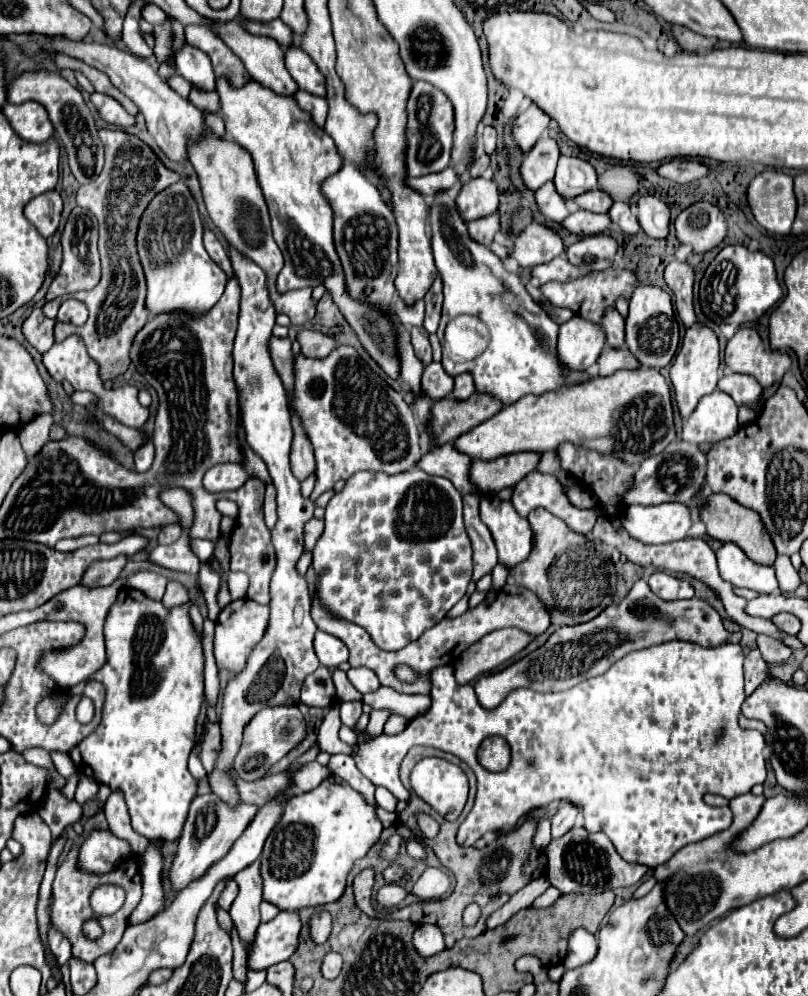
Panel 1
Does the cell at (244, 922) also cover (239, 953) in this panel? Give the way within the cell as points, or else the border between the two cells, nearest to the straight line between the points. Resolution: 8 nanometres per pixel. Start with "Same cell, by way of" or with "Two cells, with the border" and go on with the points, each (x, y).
Two cells, with the border (234, 925), (235, 928), (237, 928), (237, 932), (239, 932), (239, 938), (241, 938), (241, 942), (243, 942), (245, 948), (247, 948), (248, 950)

